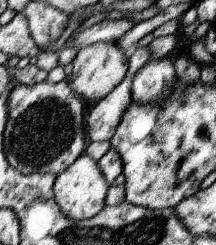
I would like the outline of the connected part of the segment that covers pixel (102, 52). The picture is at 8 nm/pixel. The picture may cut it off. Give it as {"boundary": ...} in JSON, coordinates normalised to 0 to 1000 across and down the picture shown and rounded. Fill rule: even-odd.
{"boundary":[[[454,171],[370,196],[333,249],[333,351],[421,424],[509,388],[593,294],[597,224],[537,176]]]}

